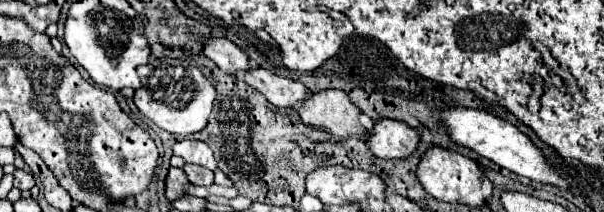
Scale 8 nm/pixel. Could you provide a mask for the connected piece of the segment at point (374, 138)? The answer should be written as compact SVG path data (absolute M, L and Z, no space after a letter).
M391 118L373 120L373 128L365 134L365 144L377 158L405 158L417 148L417 142L417 130Z

